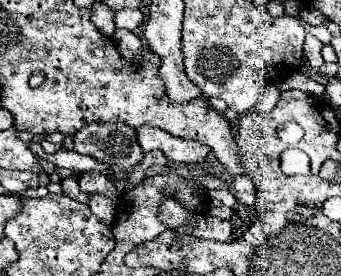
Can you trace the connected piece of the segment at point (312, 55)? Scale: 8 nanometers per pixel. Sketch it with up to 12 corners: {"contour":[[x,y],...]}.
{"contour":[[308,33],[304,41],[304,57],[312,67],[324,63],[322,41]]}

